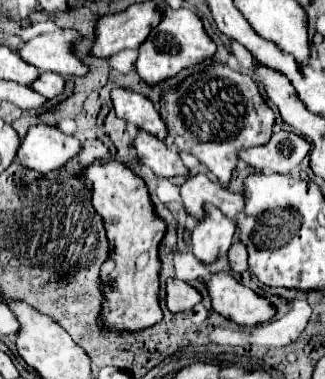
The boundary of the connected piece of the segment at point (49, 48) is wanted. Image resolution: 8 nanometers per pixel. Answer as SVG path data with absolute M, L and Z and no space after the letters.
M56 30L32 38L18 54L24 62L36 66L42 72L56 72L74 78L86 76L90 72L90 66L74 56L74 46L80 40L82 36L76 30Z

